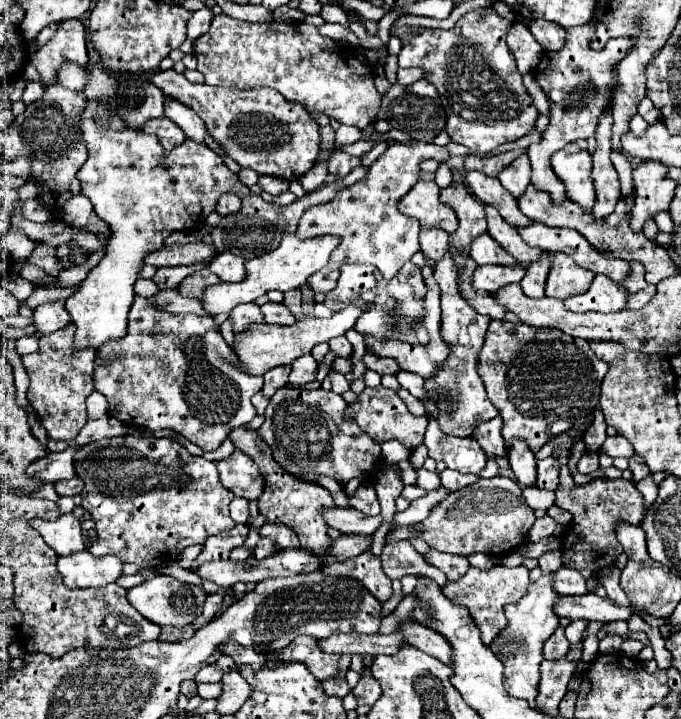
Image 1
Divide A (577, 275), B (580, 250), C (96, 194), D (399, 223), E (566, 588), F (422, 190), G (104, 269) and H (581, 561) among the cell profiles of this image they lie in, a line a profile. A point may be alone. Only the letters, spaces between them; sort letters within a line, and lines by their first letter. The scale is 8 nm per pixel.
A
B
C G
D
E
F
H

